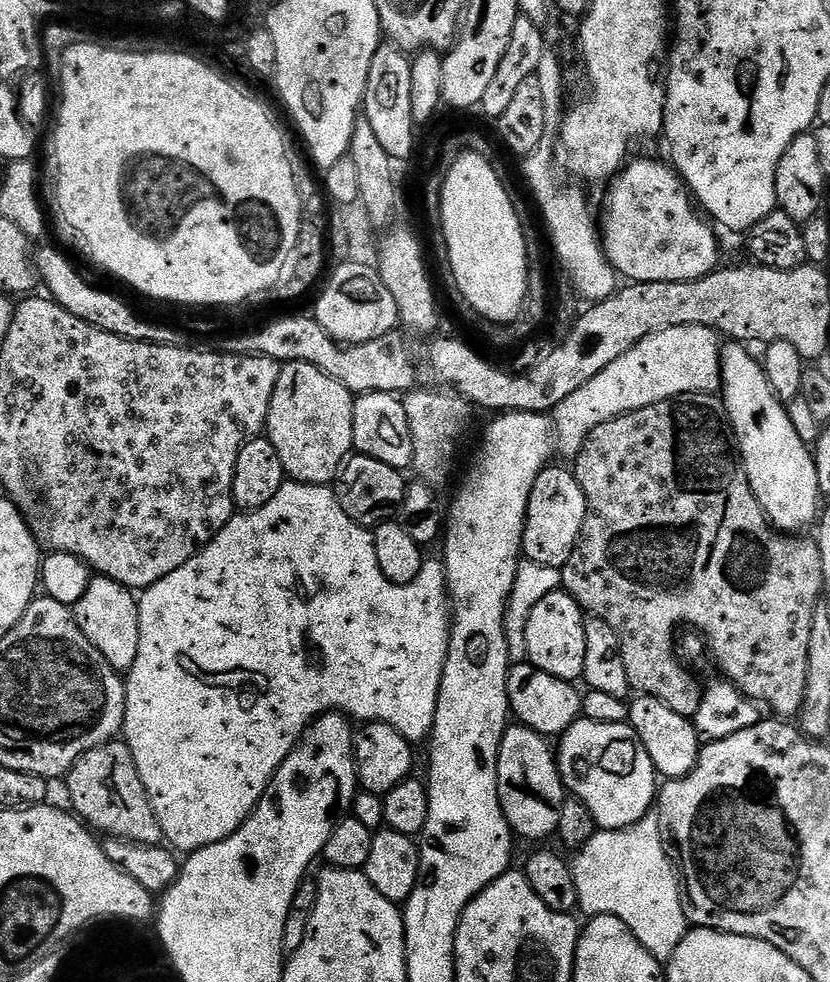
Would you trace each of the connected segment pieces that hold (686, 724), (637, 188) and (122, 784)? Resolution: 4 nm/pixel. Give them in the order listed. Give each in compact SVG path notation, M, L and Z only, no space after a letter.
M637 695L635 699L628 709L628 720L642 746L646 746L646 754L650 754L650 762L654 762L657 773L664 780L677 780L693 772L702 747L702 737L696 731L695 723L687 716L674 714L674 710L658 698Z
M638 160L632 163L625 163L619 173L611 177L607 185L608 197L604 200L602 247L604 255L608 257L609 263L616 272L623 279L625 276L625 281L645 284L646 282L686 282L717 271L721 263L719 262L720 244L712 233L713 225L694 207L693 197L689 193L687 184L681 180L679 172L675 167L667 163L659 164L656 160Z
M123 739L109 740L79 756L68 772L66 783L68 800L72 803L71 811L89 829L97 833L105 832L105 837L130 844L156 846L164 840L162 826L154 814L154 806L150 806L146 786L142 786L138 766L134 766L134 754L130 754Z

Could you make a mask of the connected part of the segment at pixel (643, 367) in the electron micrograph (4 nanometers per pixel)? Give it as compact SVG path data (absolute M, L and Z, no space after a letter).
M670 326L670 330L658 330L654 334L642 338L630 350L626 350L626 354L622 354L614 362L610 362L610 366L606 366L606 370L602 370L602 374L590 378L590 382L586 382L586 386L582 386L582 390L574 390L574 394L570 394L570 398L566 398L566 402L562 402L554 409L554 440L558 445L558 452L568 458L575 457L576 453L583 448L588 435L598 426L602 426L602 422L612 420L616 416L634 410L642 410L646 406L657 404L663 400L672 400L681 394L719 393L722 388L721 347L721 337L706 326Z

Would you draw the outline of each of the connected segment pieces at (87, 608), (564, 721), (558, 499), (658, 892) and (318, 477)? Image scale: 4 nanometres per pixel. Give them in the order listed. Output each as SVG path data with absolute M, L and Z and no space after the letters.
M100 574L89 579L84 597L74 606L74 619L94 650L98 650L98 654L110 662L115 672L126 674L132 669L134 658L138 658L140 606L137 597L129 589L109 576Z
M513 663L508 673L508 707L525 728L533 728L545 738L559 738L582 716L582 692L575 683L554 678L533 664Z
M545 467L539 478L534 482L528 517L524 520L523 555L531 563L541 564L547 568L563 569L570 562L572 552L584 533L584 523L588 517L586 494L575 475L564 468Z
M649 814L641 818L634 826L606 832L597 831L595 836L586 842L584 847L575 853L576 860L571 861L574 874L574 886L578 886L578 898L580 899L579 911L585 912L585 917L613 916L622 922L646 946L646 950L661 962L671 960L674 950L682 942L682 938L690 931L690 925L684 907L680 901L682 884L678 879L677 869L668 861L669 849L660 837L660 817Z
M306 362L284 364L270 398L266 438L278 450L285 473L297 484L331 485L353 451L354 394L330 374Z

